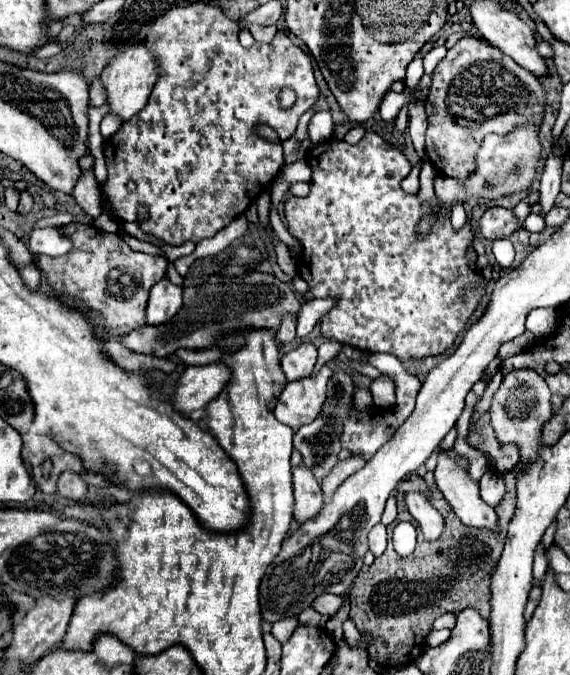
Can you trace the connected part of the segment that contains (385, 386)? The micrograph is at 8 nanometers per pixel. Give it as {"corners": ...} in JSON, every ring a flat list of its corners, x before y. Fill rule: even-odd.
{"corners":[[386,374,372,382,370,392,374,398,374,406,378,406,378,408,392,408,394,406,394,382]]}

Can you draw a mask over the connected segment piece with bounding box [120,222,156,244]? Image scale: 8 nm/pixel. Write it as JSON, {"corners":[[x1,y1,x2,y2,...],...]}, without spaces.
{"corners":[[122,222,120,226,122,226,122,230,124,230,124,232,128,232,130,236,140,238,140,240,152,240,152,242,156,244,156,238,154,238,154,236,146,236,146,234,140,230,140,226,138,226,136,222]]}

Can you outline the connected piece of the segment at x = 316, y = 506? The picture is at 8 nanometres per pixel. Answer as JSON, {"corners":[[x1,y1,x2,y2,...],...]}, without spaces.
{"corners":[[300,466,292,470,292,486,294,486,294,498,296,498,294,520,300,524,306,520,314,520,324,506,320,484,312,476,312,472,308,472,308,468]]}

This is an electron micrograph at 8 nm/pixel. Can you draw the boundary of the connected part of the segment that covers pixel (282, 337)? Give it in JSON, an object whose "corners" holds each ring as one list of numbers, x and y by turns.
{"corners":[[288,314,288,316,282,320,282,324,280,324,280,328,278,328,278,340,280,340,284,346,288,346,290,342,296,340,296,314]]}

